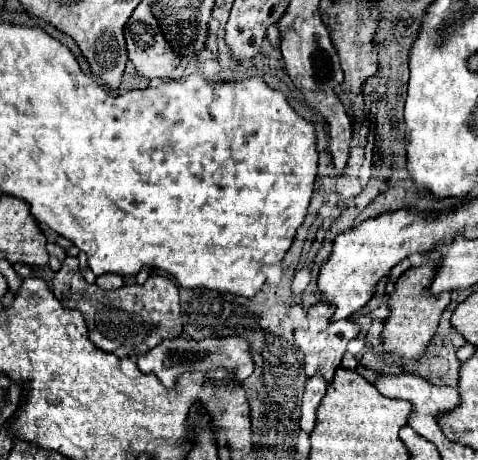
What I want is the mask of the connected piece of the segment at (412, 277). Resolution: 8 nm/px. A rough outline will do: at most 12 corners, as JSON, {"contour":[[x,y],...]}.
{"contour":[[435,265],[405,271],[389,297],[385,353],[417,361],[449,293],[425,293]]}

